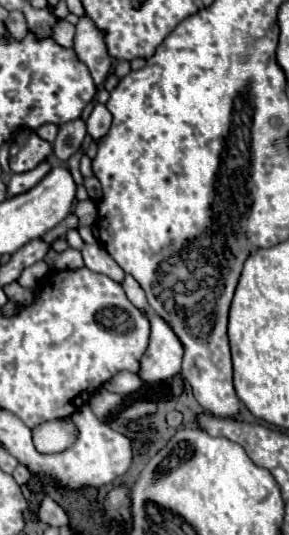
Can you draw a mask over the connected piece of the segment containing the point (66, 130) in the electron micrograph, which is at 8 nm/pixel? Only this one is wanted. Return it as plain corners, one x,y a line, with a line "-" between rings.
75,119
75,121
69,121
67,125
61,125
59,135
53,143
53,155
59,161
67,161
73,153
81,149
85,135
87,135
87,127
83,119

